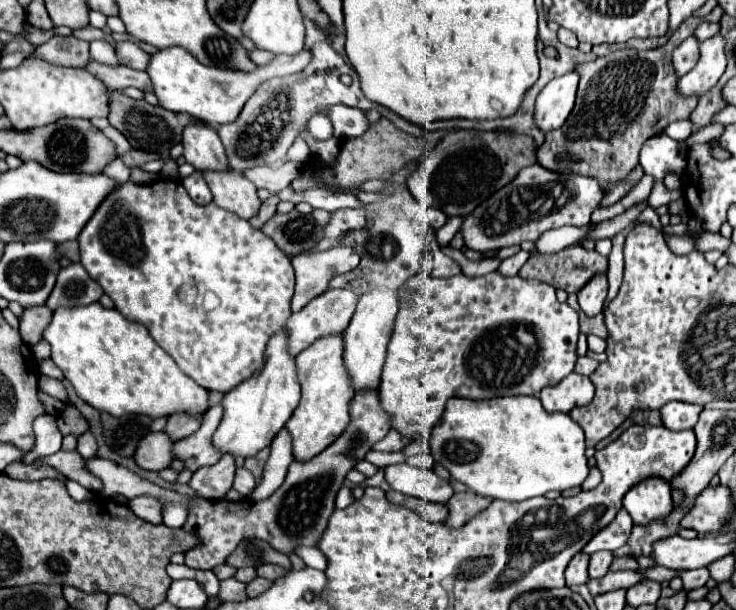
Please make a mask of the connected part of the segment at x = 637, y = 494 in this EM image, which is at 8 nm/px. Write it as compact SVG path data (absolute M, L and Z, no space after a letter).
M660 476L644 478L626 492L622 504L632 516L634 524L650 524L652 520L670 514L672 510L670 484Z

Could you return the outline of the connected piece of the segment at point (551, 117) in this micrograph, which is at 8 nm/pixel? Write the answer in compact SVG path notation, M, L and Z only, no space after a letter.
M568 72L560 78L550 80L538 94L534 108L534 124L542 132L562 128L562 124L566 122L566 118L574 108L576 86L578 86L578 74Z

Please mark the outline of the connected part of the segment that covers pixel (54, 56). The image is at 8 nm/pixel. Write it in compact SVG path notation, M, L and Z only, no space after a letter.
M54 36L34 52L56 66L78 66L84 68L90 62L90 44L76 36Z

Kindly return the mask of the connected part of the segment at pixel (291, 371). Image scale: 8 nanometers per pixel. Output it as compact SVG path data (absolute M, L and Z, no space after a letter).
M286 330L276 334L266 348L264 354L264 368L260 372L254 372L248 380L232 388L222 398L224 416L218 426L218 430L212 436L212 444L222 452L230 456L240 458L252 458L270 442L274 436L284 428L284 424L290 420L294 408L300 400L300 384L296 378L296 362L288 354L288 336Z

